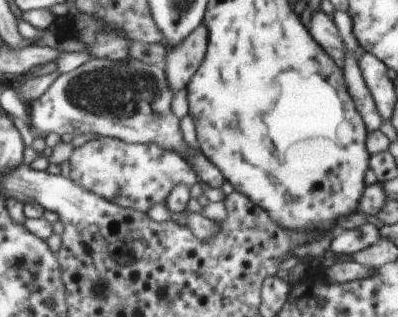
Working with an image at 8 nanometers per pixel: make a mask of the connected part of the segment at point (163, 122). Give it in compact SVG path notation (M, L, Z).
M131 57L123 61L92 58L78 68L60 74L44 96L31 103L29 124L33 133L40 136L46 136L50 132L59 134L65 141L77 138L79 134L89 134L89 138L97 134L115 136L128 143L157 144L157 146L177 152L187 160L201 182L211 188L221 188L225 178L219 168L201 152L199 147L193 148L185 140L180 128L180 118L173 114L173 108L171 108L173 98L175 98L175 93L168 80L164 64L148 65Z

